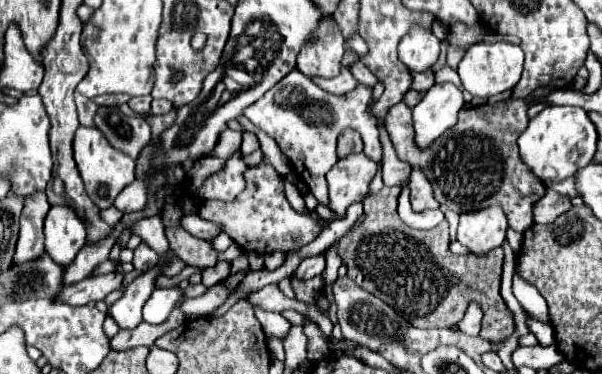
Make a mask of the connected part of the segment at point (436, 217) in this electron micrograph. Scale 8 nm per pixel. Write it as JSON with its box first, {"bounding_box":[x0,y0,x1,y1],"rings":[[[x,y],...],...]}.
{"bounding_box":[398,188,444,230],"rings":[[[404,188],[404,190],[400,192],[400,198],[398,198],[398,214],[400,214],[400,218],[402,218],[410,228],[432,230],[432,228],[436,228],[436,226],[444,220],[442,210],[426,210],[424,214],[416,214],[416,212],[410,208],[408,194],[410,194],[408,188]]]}

